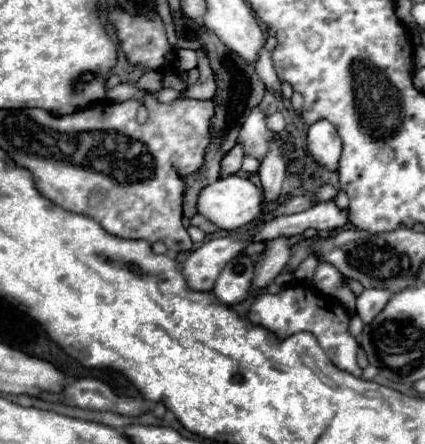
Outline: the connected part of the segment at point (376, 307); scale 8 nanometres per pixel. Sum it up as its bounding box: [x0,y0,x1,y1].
[357,289,391,325]

